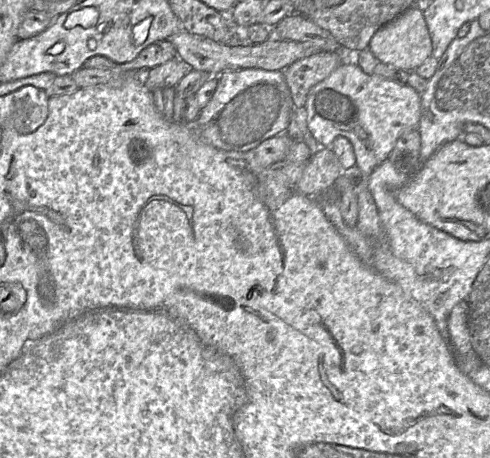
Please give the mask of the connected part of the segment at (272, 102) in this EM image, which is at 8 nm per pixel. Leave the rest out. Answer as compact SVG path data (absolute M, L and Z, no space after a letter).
M259 68L228 70L221 73L217 80L218 85L211 100L200 110L196 119L200 136L205 143L220 150L246 152L266 139L286 133L295 107L282 71Z

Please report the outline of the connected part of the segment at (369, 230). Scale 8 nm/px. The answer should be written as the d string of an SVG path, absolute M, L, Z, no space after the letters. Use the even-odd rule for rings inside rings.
M345 60L326 79L309 91L304 108L307 112L307 126L319 146L331 147L333 141L340 136L348 139L352 144L356 157L356 167L360 172L356 187L358 198L356 227L370 239L379 237L382 233L382 223L369 190L369 179L374 170L388 158L398 138L410 130L417 129L421 118L421 95L407 84L399 84L374 74L366 74L353 60Z

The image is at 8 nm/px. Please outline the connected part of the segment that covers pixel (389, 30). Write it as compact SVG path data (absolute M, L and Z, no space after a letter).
M416 4L382 26L371 38L369 49L380 62L409 72L414 71L432 56L432 42L424 19L423 6Z

